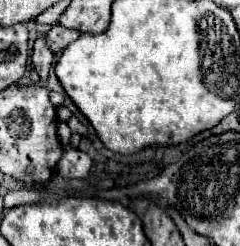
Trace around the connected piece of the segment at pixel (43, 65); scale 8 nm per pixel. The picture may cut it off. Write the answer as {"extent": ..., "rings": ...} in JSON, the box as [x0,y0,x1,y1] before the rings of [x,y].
{"extent":[32,35,54,83],"rings":[[[40,35],[32,47],[32,67],[40,75],[42,83],[48,79],[48,71],[50,71],[52,61],[54,61],[54,53],[48,49],[44,35]]]}

